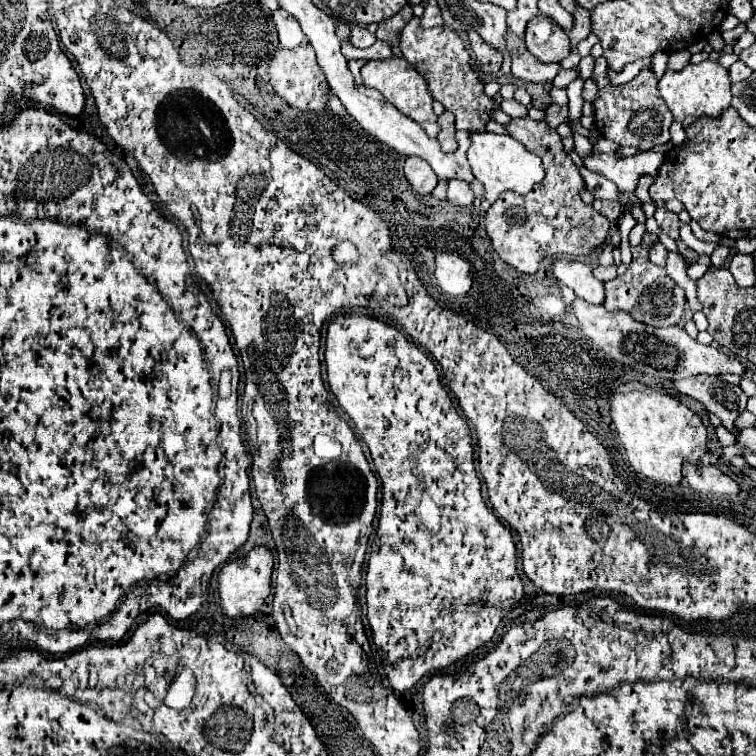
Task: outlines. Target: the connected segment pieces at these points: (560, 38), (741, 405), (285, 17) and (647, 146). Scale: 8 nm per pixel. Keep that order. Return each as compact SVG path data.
M540 14L526 28L526 48L540 62L562 62L570 54L570 38L556 22Z
M694 376L684 380L674 380L674 388L694 400L698 400L708 412L716 414L722 424L732 430L734 436L738 436L738 430L734 430L734 420L740 412L746 410L748 396L742 392L740 386L724 382L720 376Z
M282 8L274 10L272 12L272 18L274 18L274 24L276 24L276 30L278 30L278 36L280 36L280 46L298 46L302 42L308 42L306 36L302 34L298 22Z
M600 56L594 66L592 78L598 82L600 96L594 102L594 124L596 130L608 138L614 140L618 146L638 146L642 152L652 150L660 144L666 144L670 140L668 128L672 124L672 114L668 106L662 102L662 96L658 94L658 78L652 70L642 70L634 80L622 86L612 86L608 82L606 74L606 58Z

